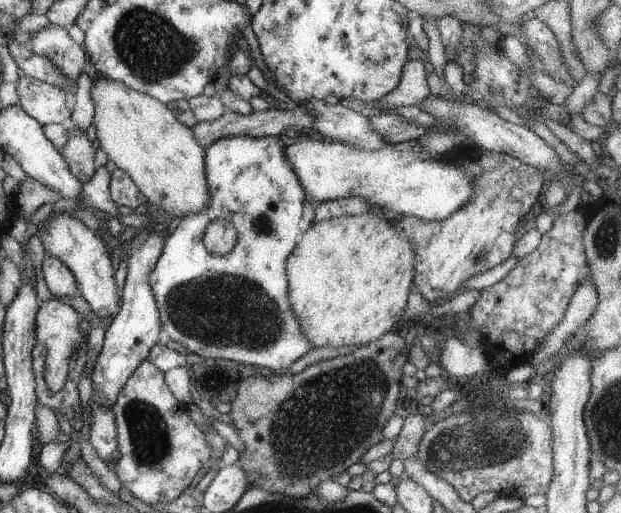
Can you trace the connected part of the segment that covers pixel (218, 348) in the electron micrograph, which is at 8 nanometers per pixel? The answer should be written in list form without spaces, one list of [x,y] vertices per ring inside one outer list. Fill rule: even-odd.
[[[223,137],[211,146],[205,149],[205,174],[208,186],[207,204],[199,212],[187,213],[178,225],[169,232],[169,236],[165,239],[161,256],[156,262],[155,268],[148,276],[148,283],[154,296],[157,308],[159,309],[160,321],[162,329],[167,332],[169,338],[175,342],[179,342],[189,352],[200,357],[211,357],[214,359],[225,359],[239,364],[251,366],[260,366],[261,368],[269,368],[273,372],[281,372],[281,370],[289,370],[289,367],[298,358],[307,354],[313,347],[309,339],[300,331],[298,320],[292,311],[291,305],[288,303],[288,278],[286,273],[286,262],[288,256],[293,252],[298,240],[303,236],[299,222],[303,218],[303,208],[305,208],[306,198],[302,184],[299,182],[298,176],[294,173],[292,166],[285,160],[283,151],[285,146],[281,142],[277,142],[275,137]],[[215,219],[228,220],[234,224],[238,232],[237,244],[233,250],[225,256],[215,256],[211,254],[203,244],[202,236],[205,234],[205,228]]]

